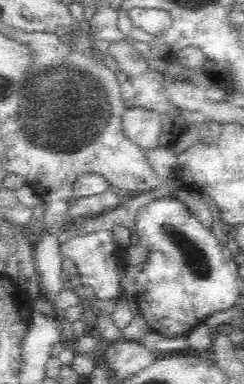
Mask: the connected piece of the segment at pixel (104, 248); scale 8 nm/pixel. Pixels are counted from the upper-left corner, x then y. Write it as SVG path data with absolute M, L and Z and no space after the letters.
M100 230L92 233L80 233L72 235L66 242L61 244L62 257L73 259L76 264L79 280L77 283L92 289L95 298L107 301L116 301L120 295L121 273L130 271L124 255L125 249L120 249L112 238L112 231Z

